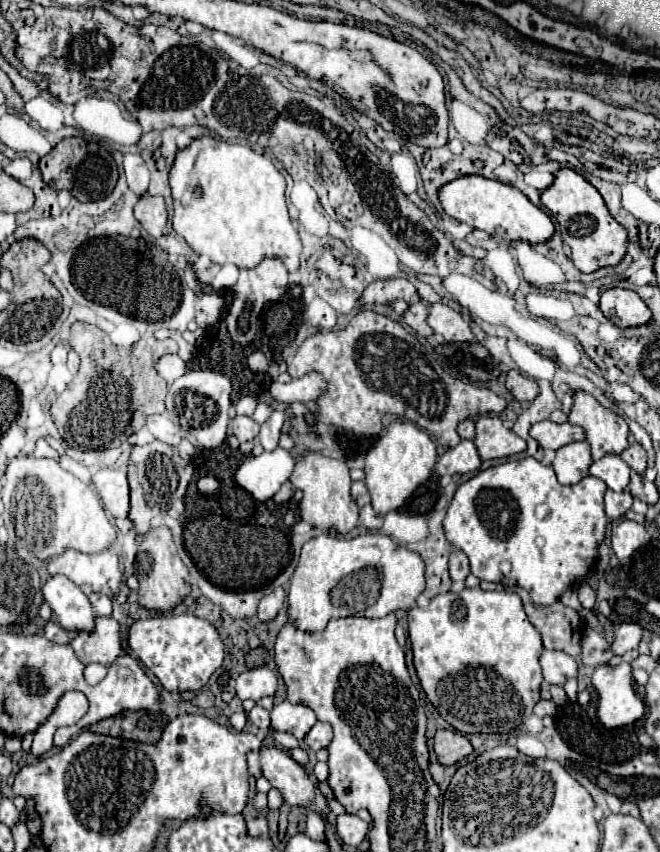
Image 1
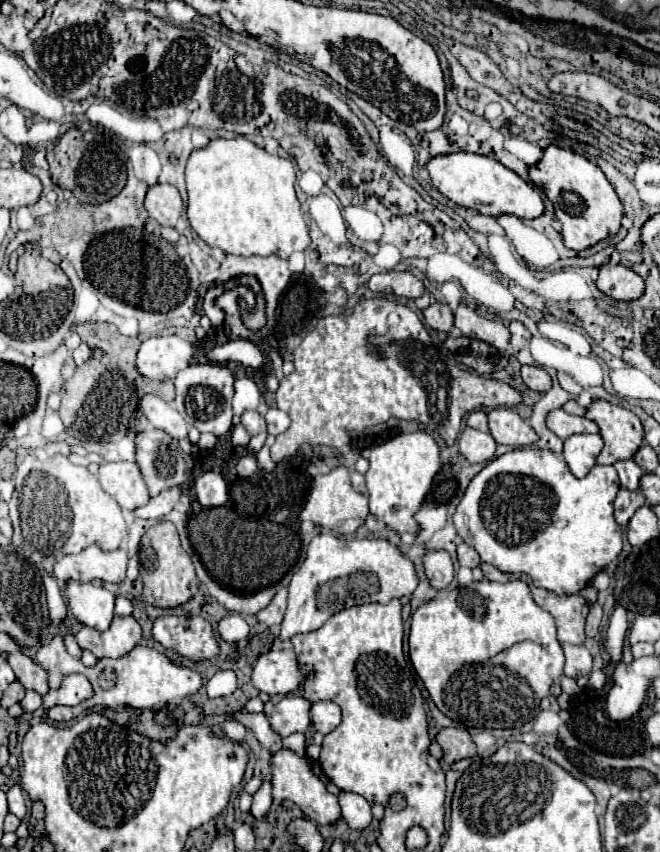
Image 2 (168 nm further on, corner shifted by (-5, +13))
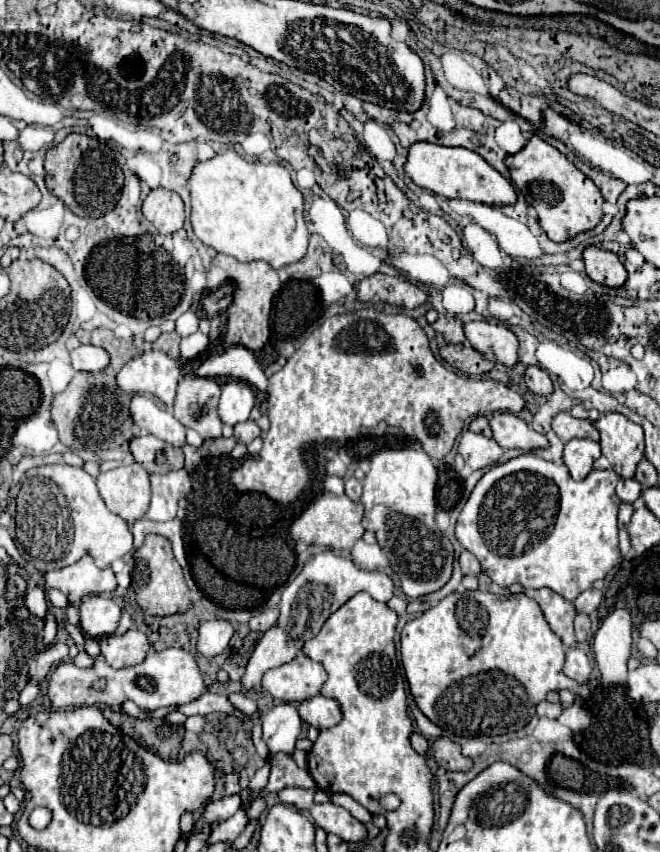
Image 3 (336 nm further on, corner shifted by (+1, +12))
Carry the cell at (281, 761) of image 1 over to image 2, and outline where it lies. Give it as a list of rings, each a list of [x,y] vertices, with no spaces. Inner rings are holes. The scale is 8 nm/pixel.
[[[287,747],[279,749],[277,753],[271,755],[271,781],[273,781],[273,807],[271,807],[271,811],[275,811],[281,801],[289,799],[295,805],[299,805],[299,809],[315,823],[327,825],[327,823],[333,823],[341,817],[337,797],[331,795],[325,789],[325,783],[313,773],[313,761],[309,757],[301,757]]]

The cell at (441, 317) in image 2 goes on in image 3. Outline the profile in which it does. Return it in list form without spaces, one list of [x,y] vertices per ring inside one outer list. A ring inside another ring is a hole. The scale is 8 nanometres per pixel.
[[[439,316],[439,320],[433,324],[433,330],[443,334],[443,338],[453,344],[463,344],[467,340],[465,332],[463,332],[463,324],[459,320],[453,320],[447,316]]]

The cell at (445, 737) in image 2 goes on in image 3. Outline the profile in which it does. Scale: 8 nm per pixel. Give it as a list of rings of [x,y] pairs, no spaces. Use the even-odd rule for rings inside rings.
[[[437,738],[433,742],[437,764],[447,772],[467,772],[473,768],[473,760],[461,754],[461,748],[449,738]]]

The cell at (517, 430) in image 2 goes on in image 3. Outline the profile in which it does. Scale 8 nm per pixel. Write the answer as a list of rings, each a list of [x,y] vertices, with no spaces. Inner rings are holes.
[[[511,412],[495,414],[491,418],[491,428],[493,428],[493,438],[505,450],[519,448],[523,452],[531,452],[531,450],[549,446],[549,440],[543,434],[535,432],[517,414],[511,414]]]

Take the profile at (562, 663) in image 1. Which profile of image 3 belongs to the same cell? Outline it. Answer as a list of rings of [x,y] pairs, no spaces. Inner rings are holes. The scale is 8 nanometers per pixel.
[[[569,648],[569,650],[567,650],[567,660],[565,660],[563,672],[565,672],[569,678],[577,680],[579,684],[589,682],[591,664],[589,664],[587,654],[585,654],[581,648]]]

